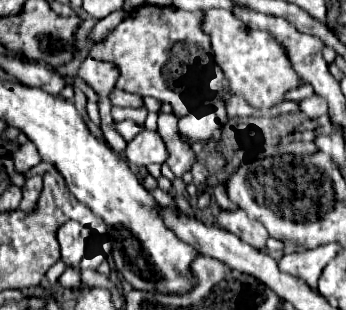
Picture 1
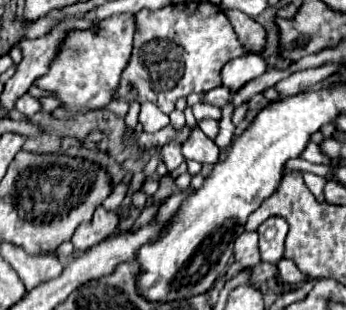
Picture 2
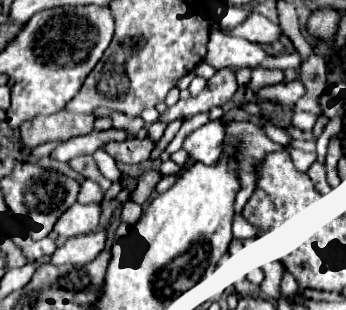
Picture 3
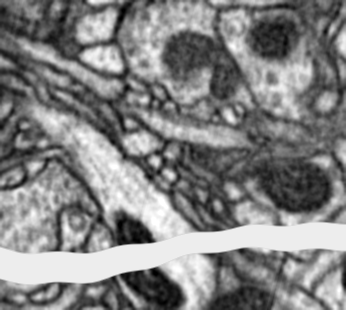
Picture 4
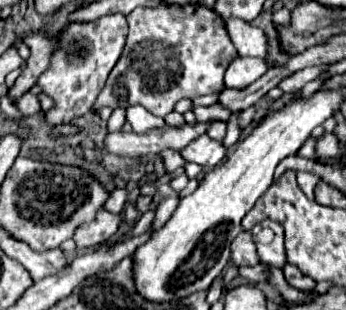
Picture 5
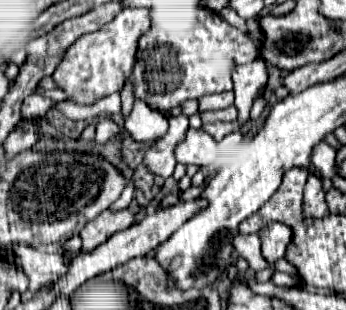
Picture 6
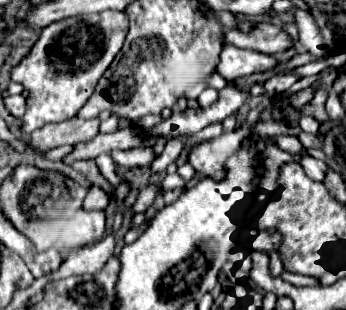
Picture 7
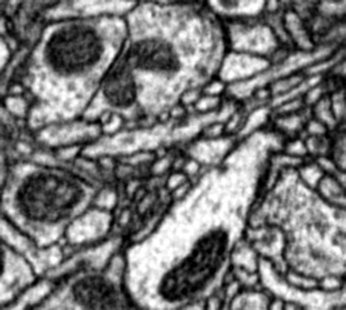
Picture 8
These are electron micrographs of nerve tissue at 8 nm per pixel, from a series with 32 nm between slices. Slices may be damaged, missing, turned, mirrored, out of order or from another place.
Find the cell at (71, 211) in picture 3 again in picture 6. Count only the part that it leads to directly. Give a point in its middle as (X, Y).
(98, 231)

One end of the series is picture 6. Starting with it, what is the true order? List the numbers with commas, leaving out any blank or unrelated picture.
6, 1, 2, 5, 4, 8, 7, 3

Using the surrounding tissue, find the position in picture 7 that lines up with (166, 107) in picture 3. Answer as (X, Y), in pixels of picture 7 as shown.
(173, 113)

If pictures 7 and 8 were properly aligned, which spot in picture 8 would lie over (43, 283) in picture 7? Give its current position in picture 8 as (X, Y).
(44, 277)

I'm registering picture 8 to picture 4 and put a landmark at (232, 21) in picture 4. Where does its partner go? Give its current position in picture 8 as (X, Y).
(113, 28)

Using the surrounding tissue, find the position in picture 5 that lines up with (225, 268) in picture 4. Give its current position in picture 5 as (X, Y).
(121, 260)

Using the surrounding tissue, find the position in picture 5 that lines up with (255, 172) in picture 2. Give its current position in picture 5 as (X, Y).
(252, 174)

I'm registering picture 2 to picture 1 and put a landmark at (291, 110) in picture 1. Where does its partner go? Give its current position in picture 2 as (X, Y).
(56, 108)

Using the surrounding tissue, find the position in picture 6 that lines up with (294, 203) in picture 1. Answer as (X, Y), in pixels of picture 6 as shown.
(51, 203)

